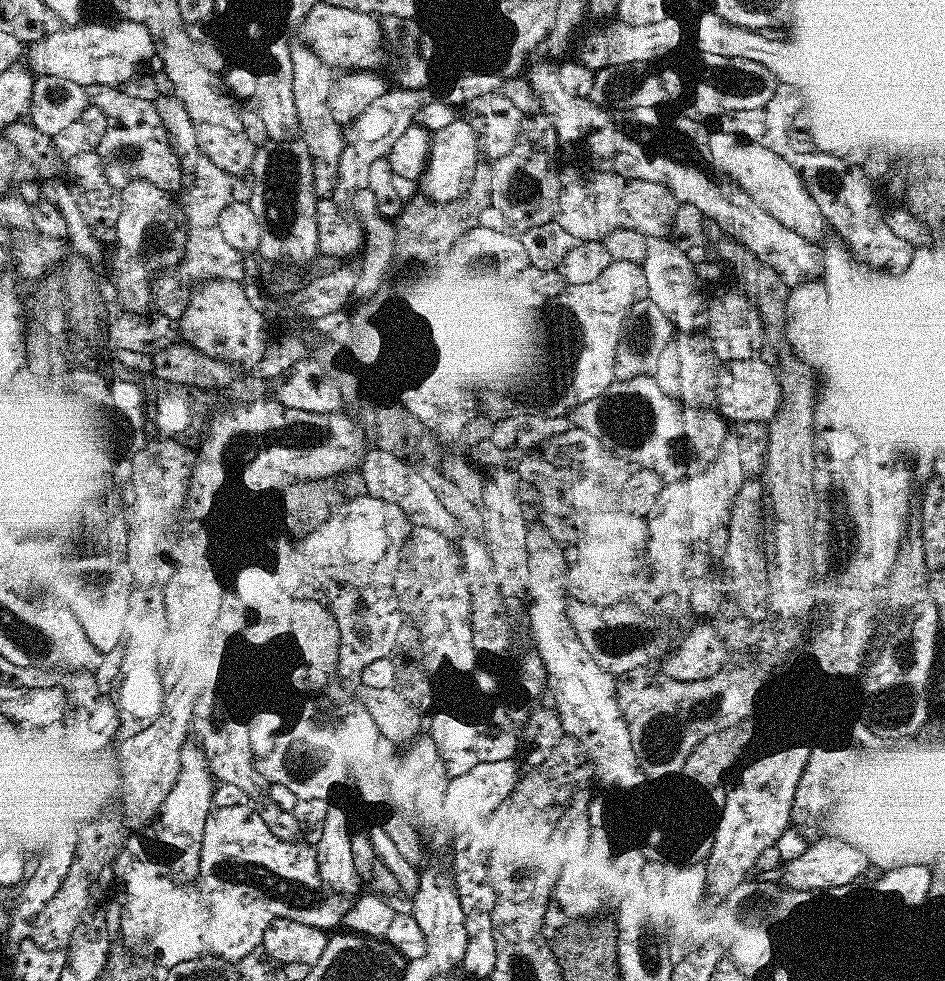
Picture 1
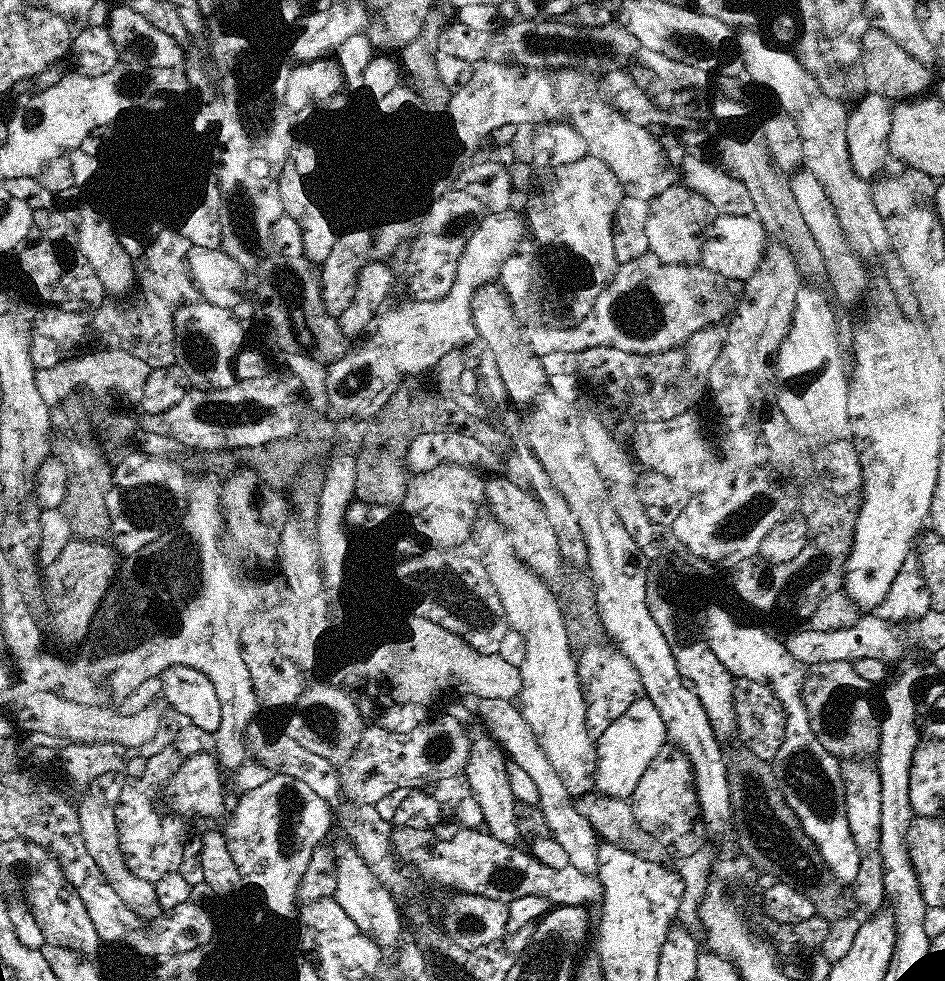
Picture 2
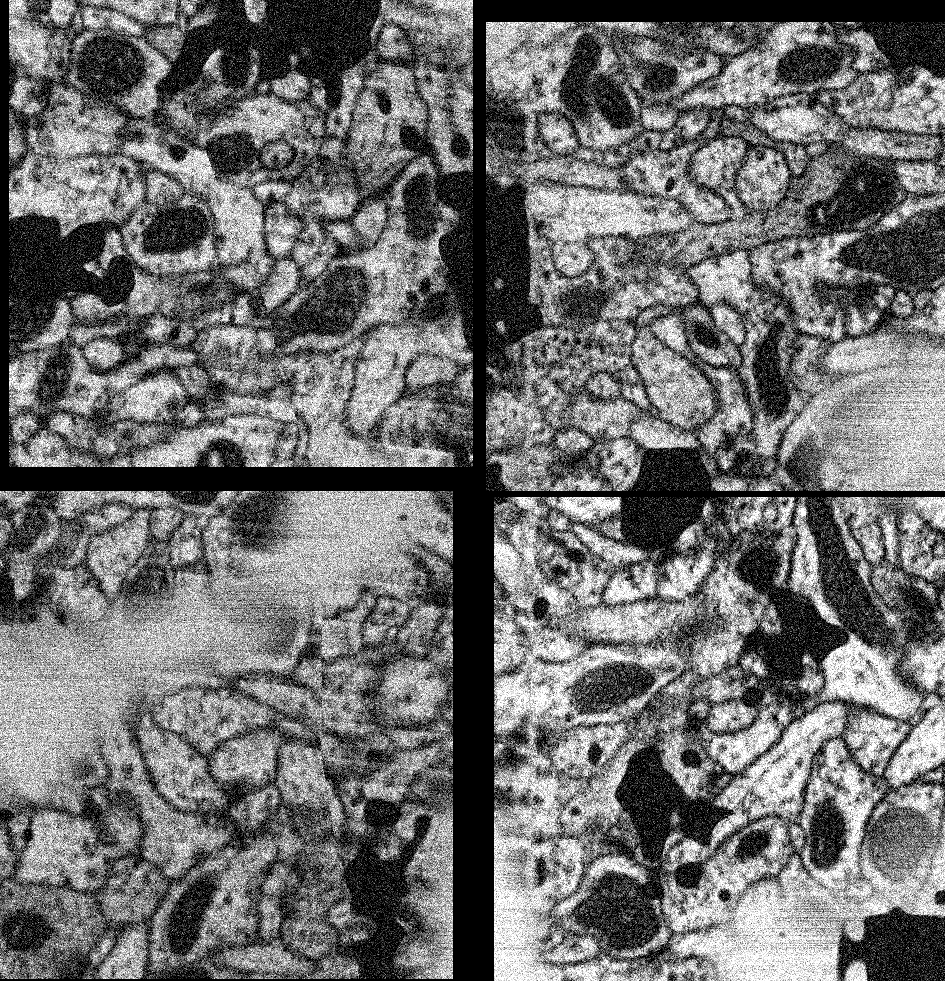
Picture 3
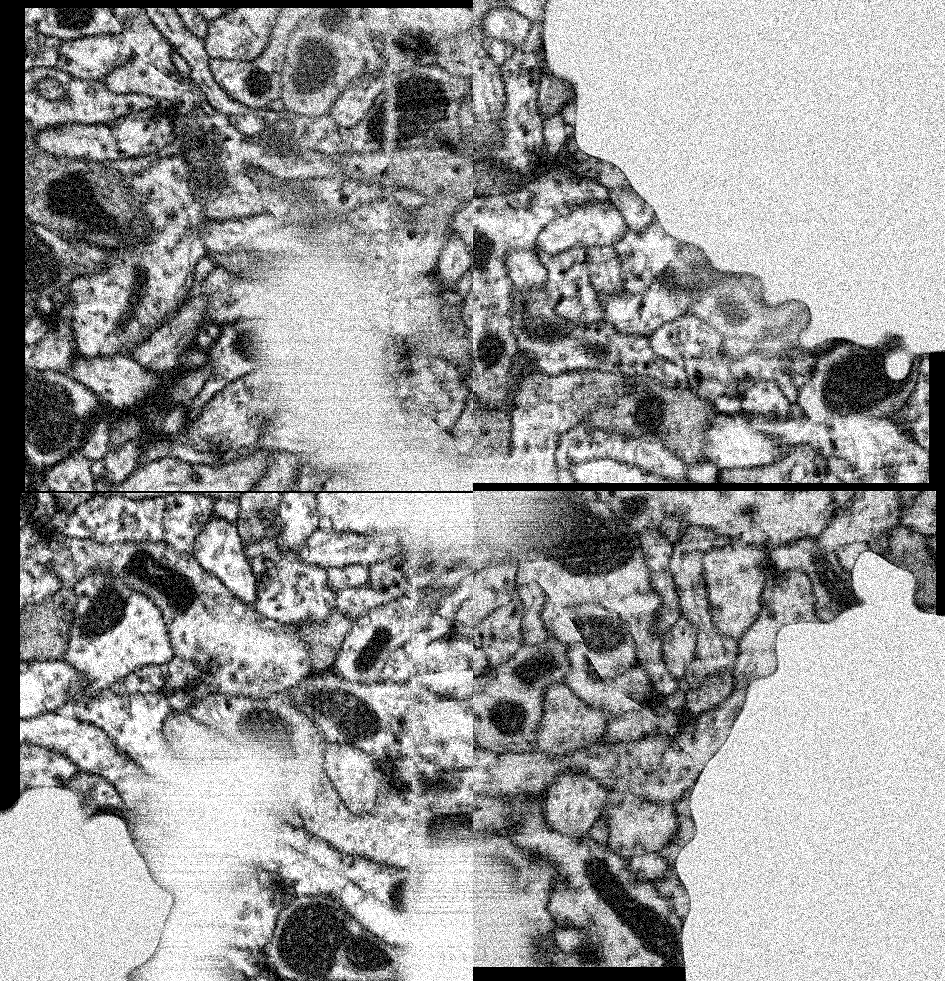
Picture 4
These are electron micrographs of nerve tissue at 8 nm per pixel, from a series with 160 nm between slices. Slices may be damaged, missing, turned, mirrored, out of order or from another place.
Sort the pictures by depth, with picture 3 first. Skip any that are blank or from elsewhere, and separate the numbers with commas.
3, 4, 1, 2

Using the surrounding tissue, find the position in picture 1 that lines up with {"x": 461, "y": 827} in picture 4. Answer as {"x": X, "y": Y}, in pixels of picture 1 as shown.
{"x": 776, "y": 542}

